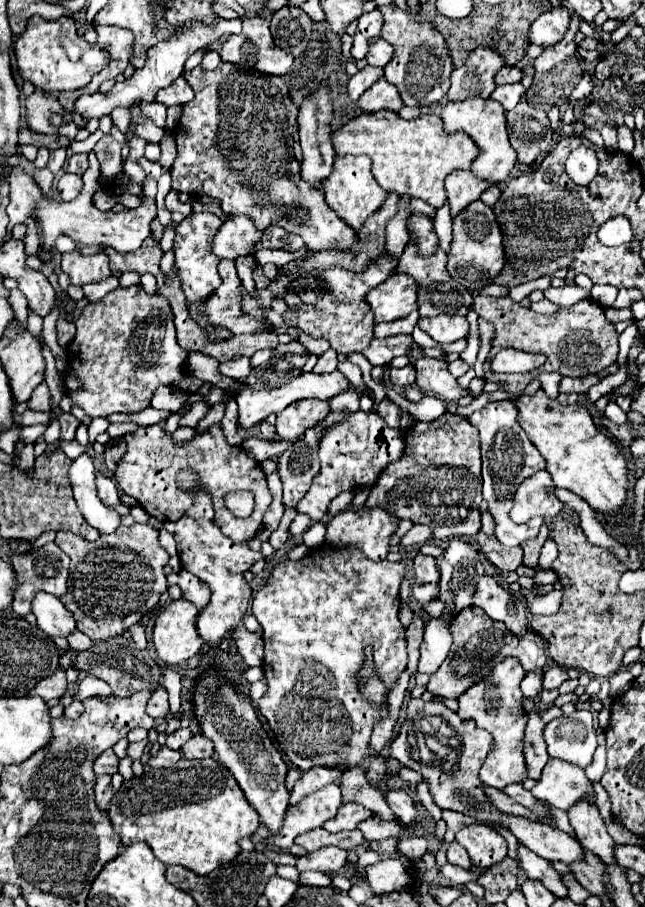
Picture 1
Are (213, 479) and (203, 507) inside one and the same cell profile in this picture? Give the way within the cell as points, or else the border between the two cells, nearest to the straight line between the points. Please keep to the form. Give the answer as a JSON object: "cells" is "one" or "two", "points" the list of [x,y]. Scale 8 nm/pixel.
{"cells":"two","points":[[189,467],[196,471],[200,483],[208,489],[208,493],[212,496],[215,509],[214,521],[221,529]]}

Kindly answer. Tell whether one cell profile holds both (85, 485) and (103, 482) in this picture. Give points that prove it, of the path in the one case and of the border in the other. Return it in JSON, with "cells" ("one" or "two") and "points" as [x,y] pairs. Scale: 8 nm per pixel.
{"cells":"two","points":[[98,473],[96,475],[96,489],[99,498],[105,506],[118,512],[120,516]]}

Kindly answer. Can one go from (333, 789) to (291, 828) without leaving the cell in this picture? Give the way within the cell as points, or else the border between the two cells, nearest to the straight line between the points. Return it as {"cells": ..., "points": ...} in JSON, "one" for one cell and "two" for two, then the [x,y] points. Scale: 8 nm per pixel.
{"cells":"one","points":[[310,809]]}

